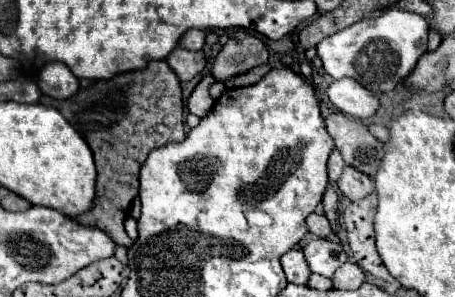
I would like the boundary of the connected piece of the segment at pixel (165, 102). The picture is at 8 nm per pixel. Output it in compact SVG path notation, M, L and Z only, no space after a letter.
M150 61L142 71L120 73L108 81L94 81L74 97L58 101L42 95L40 103L58 109L66 121L86 139L94 153L98 169L96 205L76 217L82 225L94 225L106 231L118 245L130 247L132 239L124 231L124 219L132 199L138 195L138 171L148 153L166 143L184 141L184 105L176 73L166 61Z

